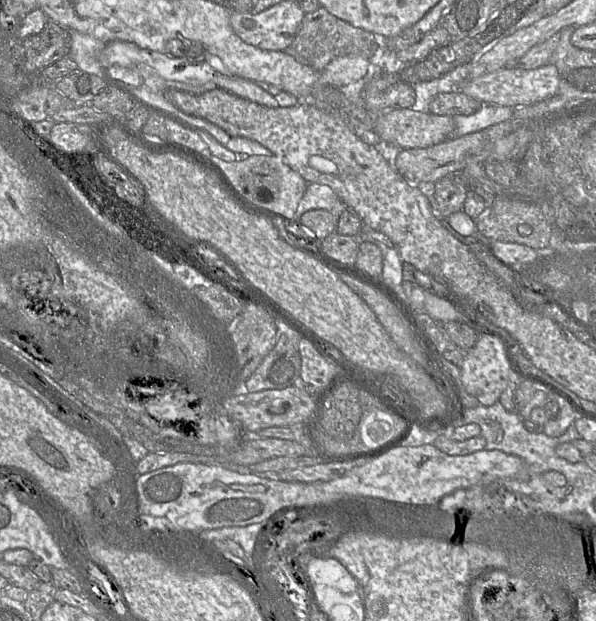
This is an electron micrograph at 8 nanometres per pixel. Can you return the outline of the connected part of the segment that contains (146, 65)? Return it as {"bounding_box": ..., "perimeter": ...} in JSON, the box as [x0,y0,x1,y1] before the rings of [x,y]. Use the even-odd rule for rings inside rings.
{"bounding_box":[100,41,278,156],"perimeter":[[[114,41],[104,45],[104,49],[100,52],[100,63],[106,70],[107,80],[128,91],[139,103],[159,111],[165,116],[171,116],[193,129],[206,130],[220,144],[234,153],[246,153],[248,156],[271,156],[270,150],[257,141],[240,136],[231,137],[216,124],[179,110],[165,97],[166,89],[177,89],[198,95],[208,90],[221,88],[257,104],[270,108],[278,107],[275,96],[262,89],[255,81],[231,74],[216,55],[204,50],[200,42],[193,42],[189,50],[191,55],[195,55],[195,58],[172,57],[161,52],[142,49],[128,41]]]}

